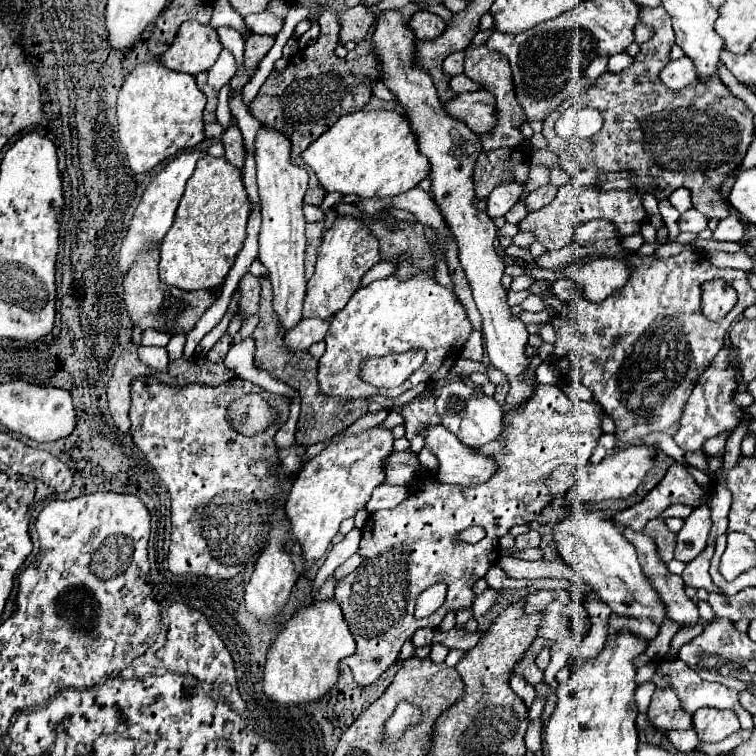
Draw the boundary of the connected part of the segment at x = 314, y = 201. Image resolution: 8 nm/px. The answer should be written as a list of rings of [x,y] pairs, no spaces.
[[[309,169],[308,175],[309,181],[307,194],[304,196],[304,204],[320,206],[323,198],[325,198],[325,192],[321,190],[321,186],[317,186],[317,178],[315,178],[313,170]]]

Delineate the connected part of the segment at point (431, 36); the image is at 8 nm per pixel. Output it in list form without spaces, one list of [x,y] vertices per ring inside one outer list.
[[[419,10],[411,20],[409,20],[409,26],[413,26],[413,32],[419,40],[435,40],[439,38],[447,24],[433,12],[429,10]]]

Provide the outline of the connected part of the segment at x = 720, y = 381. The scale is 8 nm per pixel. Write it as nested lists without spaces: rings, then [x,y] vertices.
[[[727,346],[721,350],[715,362],[709,364],[705,374],[701,374],[697,386],[693,388],[693,394],[689,396],[685,414],[681,416],[679,422],[679,430],[673,436],[675,442],[681,446],[681,450],[697,450],[703,446],[707,438],[713,438],[725,430],[733,430],[741,422],[743,414],[739,406],[731,402],[735,388],[737,388],[737,362],[733,362],[733,350],[729,350]]]

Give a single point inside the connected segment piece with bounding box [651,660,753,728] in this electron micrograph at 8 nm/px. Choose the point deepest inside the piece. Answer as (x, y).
(694, 692)

